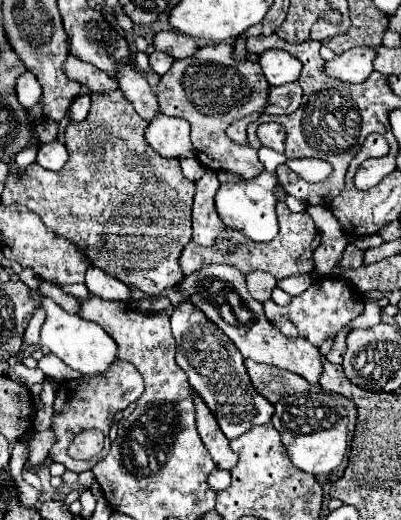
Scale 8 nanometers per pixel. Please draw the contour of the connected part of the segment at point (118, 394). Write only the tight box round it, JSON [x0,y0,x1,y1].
[50,360,144,472]

